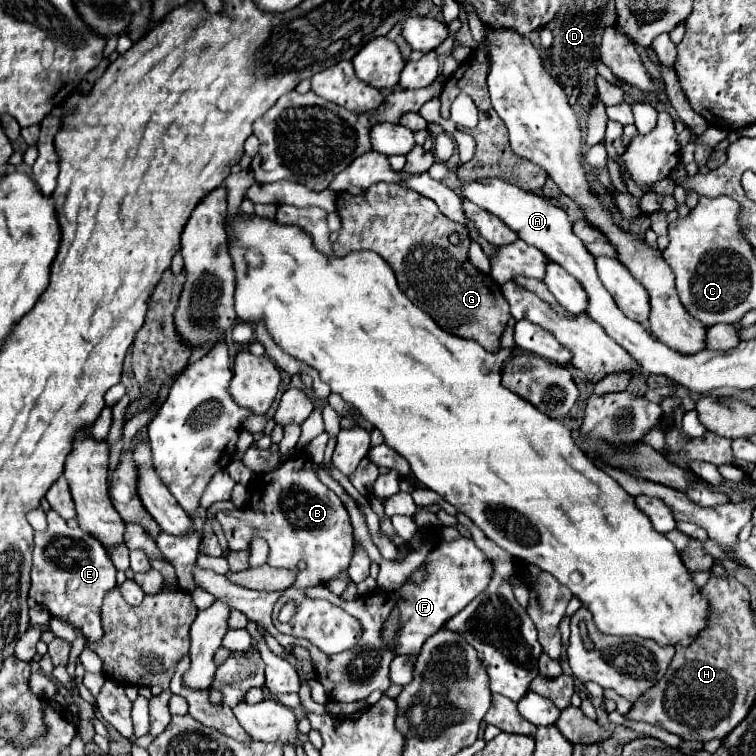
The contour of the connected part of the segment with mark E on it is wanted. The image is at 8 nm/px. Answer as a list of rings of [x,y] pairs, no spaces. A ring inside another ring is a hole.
[[[55,511],[47,513],[47,521],[47,531],[35,533],[29,597],[39,605],[45,605],[53,617],[65,619],[81,629],[89,643],[97,643],[103,637],[101,603],[105,593],[115,587],[115,565],[103,545],[89,533],[79,527],[71,529]]]

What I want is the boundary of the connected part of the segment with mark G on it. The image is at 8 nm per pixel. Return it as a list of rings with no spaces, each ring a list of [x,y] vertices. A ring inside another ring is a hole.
[[[377,183],[363,195],[339,193],[337,213],[341,217],[341,229],[333,243],[335,255],[347,255],[355,249],[379,253],[395,271],[401,291],[431,315],[439,327],[457,337],[473,339],[491,353],[499,351],[499,337],[511,317],[509,303],[501,287],[467,261],[471,239],[463,223],[447,219],[429,197],[397,183]],[[453,231],[461,233],[459,247],[449,243]]]

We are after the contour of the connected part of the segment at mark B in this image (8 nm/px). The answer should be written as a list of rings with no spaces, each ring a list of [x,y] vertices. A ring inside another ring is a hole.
[[[297,455],[281,463],[275,471],[257,475],[249,485],[249,495],[249,507],[216,517],[223,525],[223,533],[231,551],[247,551],[251,539],[261,537],[269,543],[271,549],[267,565],[283,567],[295,573],[295,583],[281,591],[279,601],[273,607],[273,615],[279,613],[287,599],[303,599],[309,587],[327,583],[329,579],[347,571],[355,551],[349,515],[341,499],[319,481],[315,463],[309,457]],[[301,559],[307,563],[303,571],[297,569],[297,561]]]

